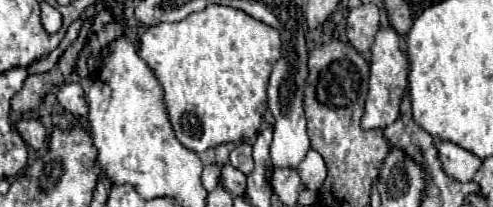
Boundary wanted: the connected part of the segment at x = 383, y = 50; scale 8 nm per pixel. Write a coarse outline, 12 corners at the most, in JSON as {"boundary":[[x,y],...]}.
{"boundary":[[394,28],[372,44],[362,128],[398,118],[408,58]]}

